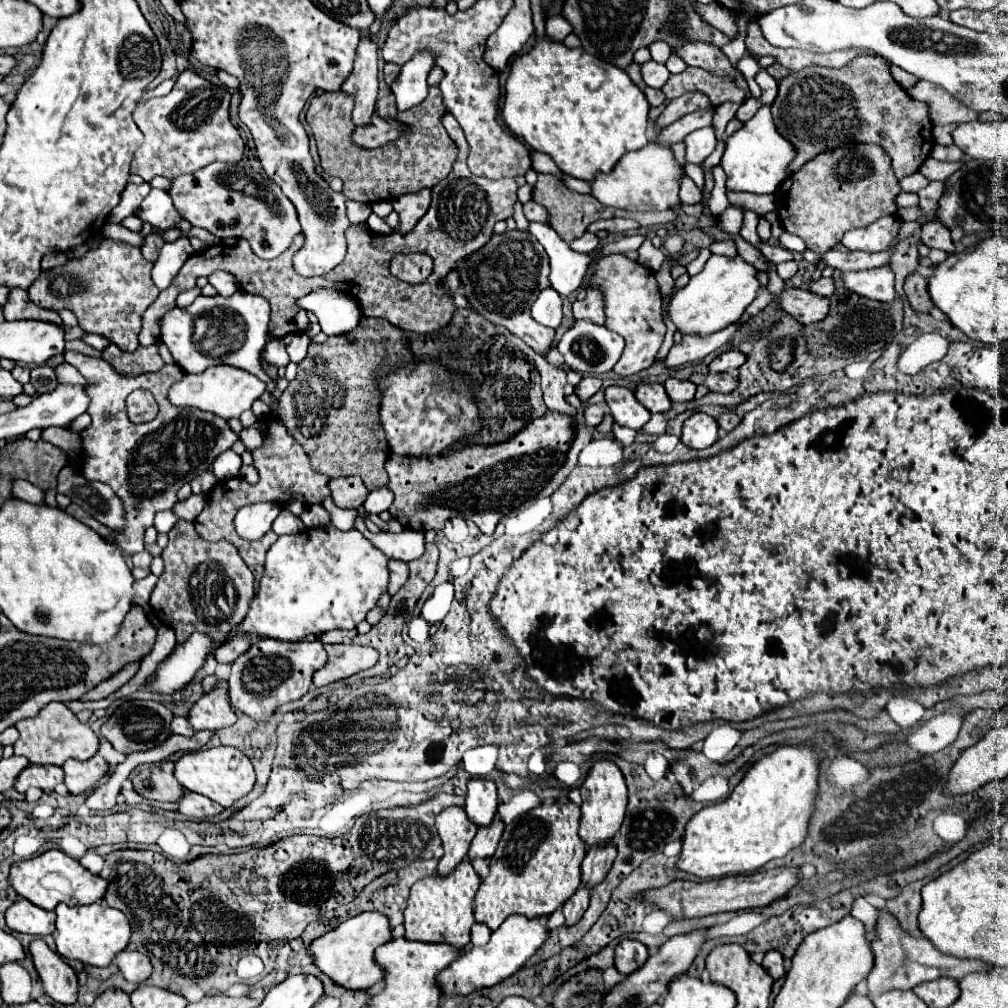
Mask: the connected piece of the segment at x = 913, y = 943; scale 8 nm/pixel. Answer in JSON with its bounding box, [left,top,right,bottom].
[867,908,991,998]

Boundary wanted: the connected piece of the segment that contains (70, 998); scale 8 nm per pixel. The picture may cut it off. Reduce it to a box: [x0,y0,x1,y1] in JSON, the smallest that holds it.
[29,940,77,1004]

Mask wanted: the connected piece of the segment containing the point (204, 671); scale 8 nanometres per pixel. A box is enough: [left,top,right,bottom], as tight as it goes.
[193,652,217,682]

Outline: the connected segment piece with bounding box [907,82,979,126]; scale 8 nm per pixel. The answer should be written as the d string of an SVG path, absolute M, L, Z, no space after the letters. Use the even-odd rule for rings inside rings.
M919 82L919 84L915 84L915 88L913 86L907 88L907 94L915 100L929 104L929 114L931 114L931 120L935 126L961 124L961 122L979 118L979 114L975 110L951 100L951 96L947 96L947 92L943 92L941 88L935 88L933 84Z

